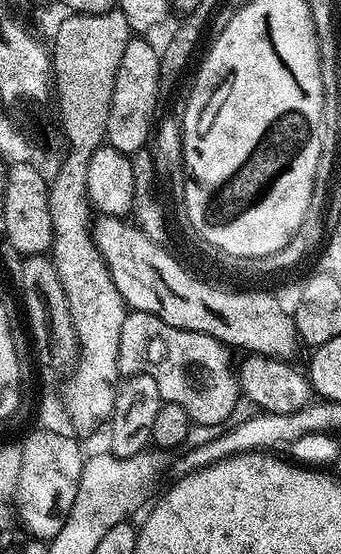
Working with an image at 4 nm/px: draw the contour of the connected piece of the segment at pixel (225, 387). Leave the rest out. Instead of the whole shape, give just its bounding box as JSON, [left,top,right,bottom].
[118,310,242,425]

